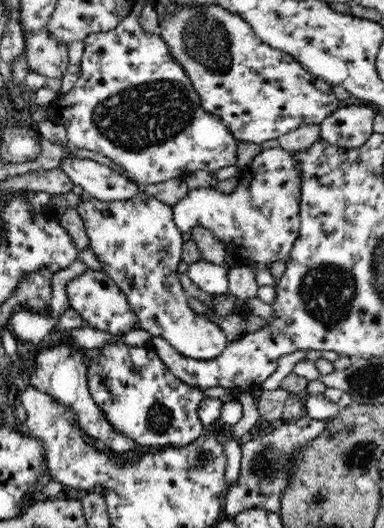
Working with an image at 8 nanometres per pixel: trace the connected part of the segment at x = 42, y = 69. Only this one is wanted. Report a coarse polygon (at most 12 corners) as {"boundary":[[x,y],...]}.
{"boundary":[[46,28],[25,38],[31,70],[61,78],[68,48]]}

